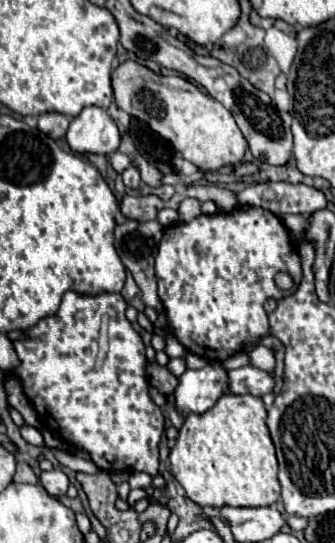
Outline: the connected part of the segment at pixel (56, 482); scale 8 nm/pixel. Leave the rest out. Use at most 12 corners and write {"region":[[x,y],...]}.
{"region":[[60,470],[42,472],[40,484],[50,496],[62,498],[68,476]]}

